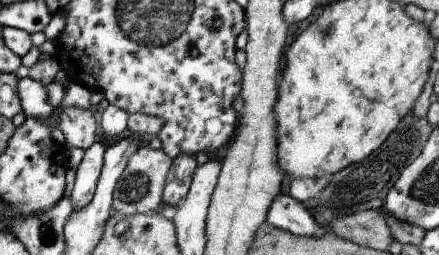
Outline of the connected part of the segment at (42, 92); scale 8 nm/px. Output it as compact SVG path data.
M26 78L16 80L16 99L25 118L36 121L48 119L54 108L48 104L47 90L40 82Z

